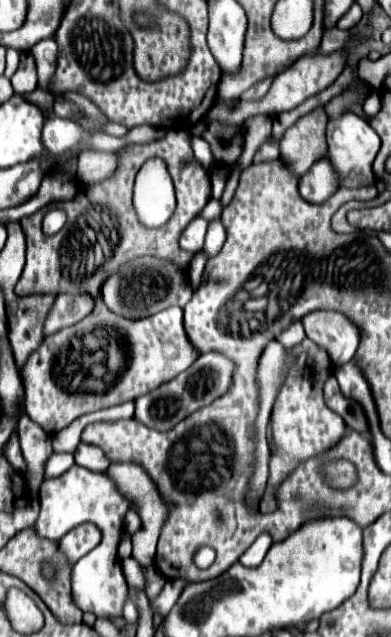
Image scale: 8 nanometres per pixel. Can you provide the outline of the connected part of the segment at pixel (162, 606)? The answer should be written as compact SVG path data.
M182 578L166 580L166 584L164 584L164 588L162 588L162 592L160 592L160 596L152 602L152 610L154 610L154 612L160 612L162 616L168 614L170 608L176 604L176 600L178 600L180 590L184 588L184 584L186 584L186 580L182 580Z

